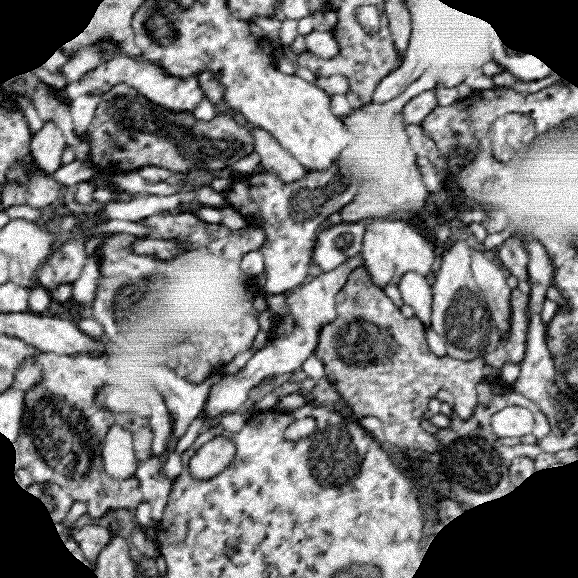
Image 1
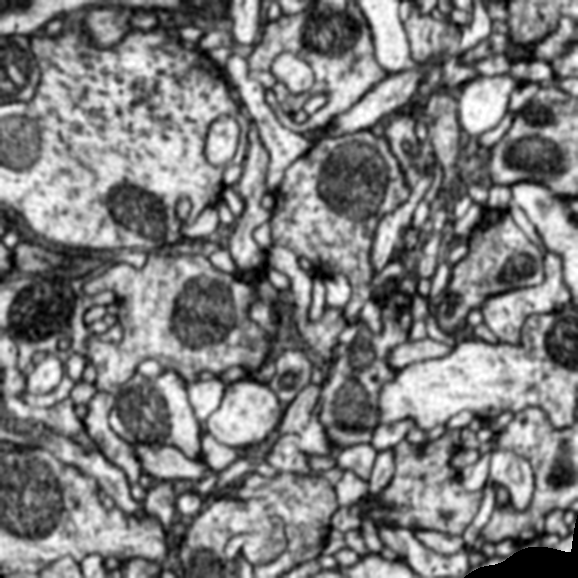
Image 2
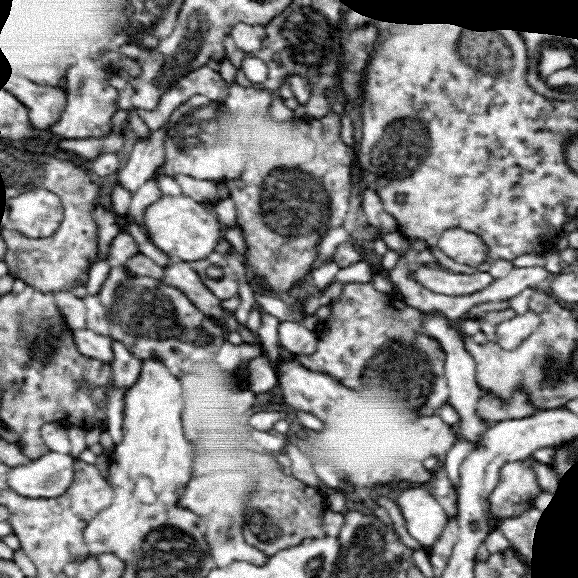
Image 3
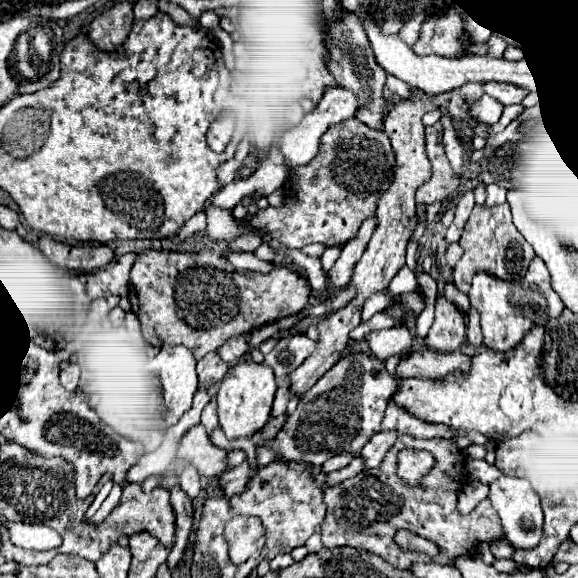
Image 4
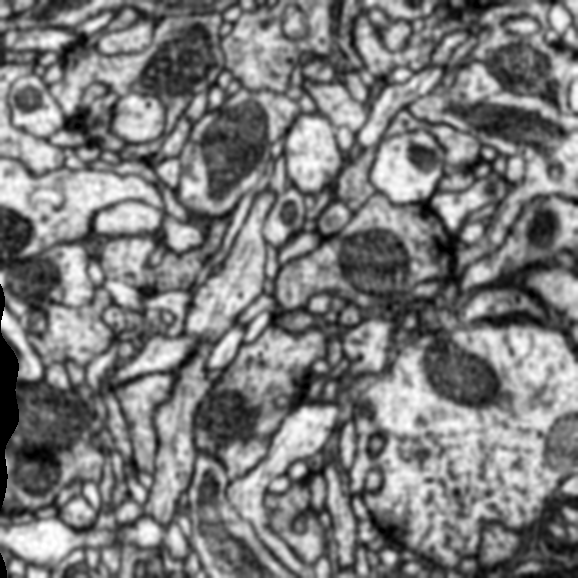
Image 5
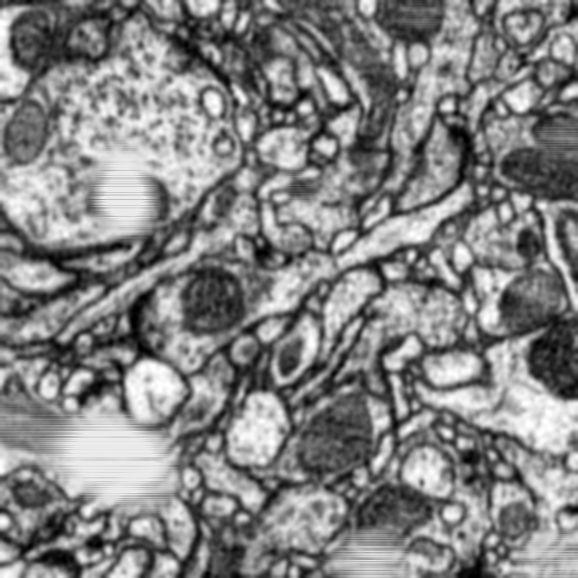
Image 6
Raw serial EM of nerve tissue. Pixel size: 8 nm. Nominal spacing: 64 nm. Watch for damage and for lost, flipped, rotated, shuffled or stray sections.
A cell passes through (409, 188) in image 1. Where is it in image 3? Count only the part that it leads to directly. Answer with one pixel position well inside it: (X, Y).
(140, 265)

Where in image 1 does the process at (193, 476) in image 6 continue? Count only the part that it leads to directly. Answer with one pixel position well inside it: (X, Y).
(497, 219)

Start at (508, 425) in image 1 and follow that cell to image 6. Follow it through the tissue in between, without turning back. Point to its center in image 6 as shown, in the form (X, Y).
(50, 387)

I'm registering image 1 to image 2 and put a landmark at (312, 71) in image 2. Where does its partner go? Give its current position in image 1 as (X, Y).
(104, 429)

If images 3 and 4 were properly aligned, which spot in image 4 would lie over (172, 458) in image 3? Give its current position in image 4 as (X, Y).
(476, 373)

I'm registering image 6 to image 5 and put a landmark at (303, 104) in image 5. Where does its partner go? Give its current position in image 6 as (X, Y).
(254, 471)

